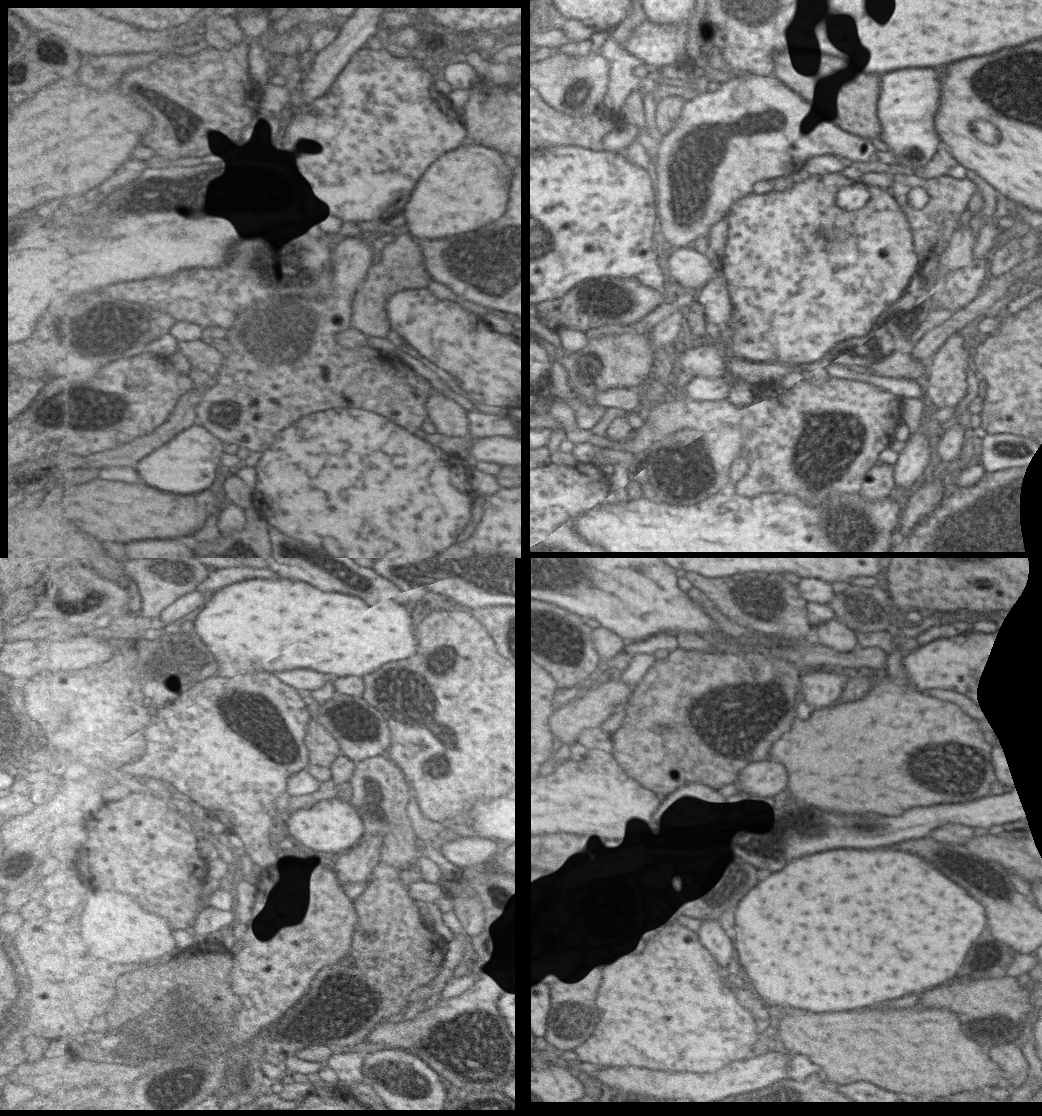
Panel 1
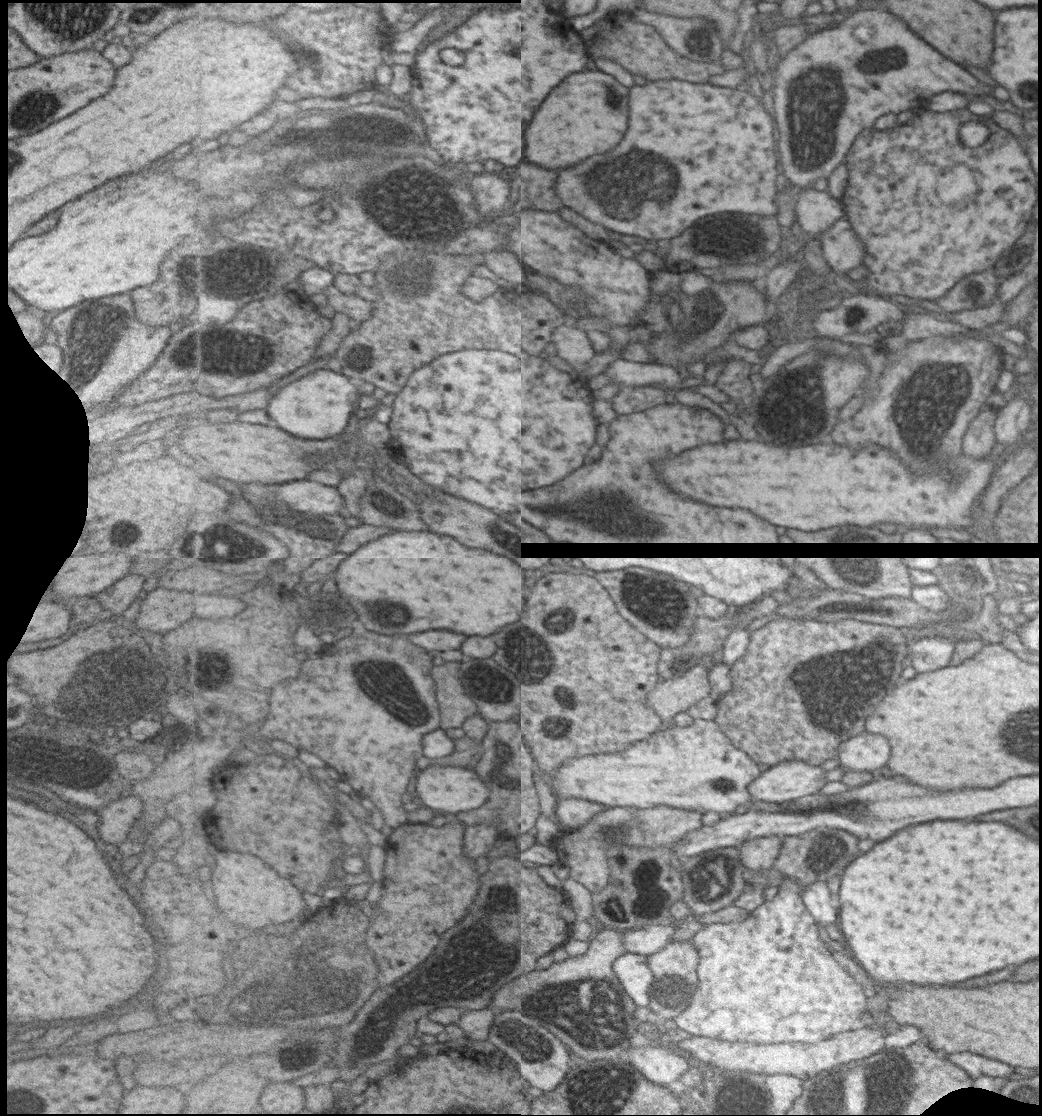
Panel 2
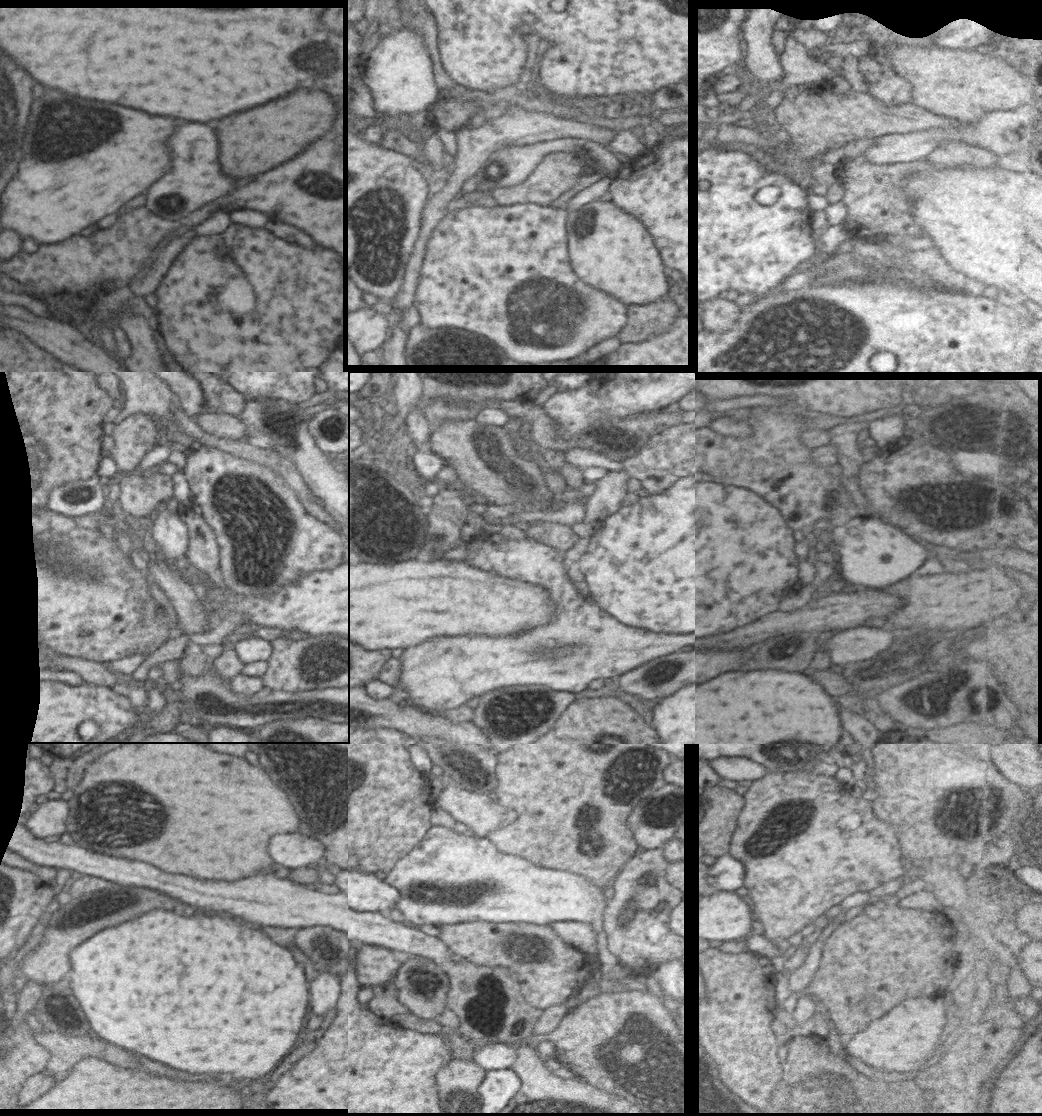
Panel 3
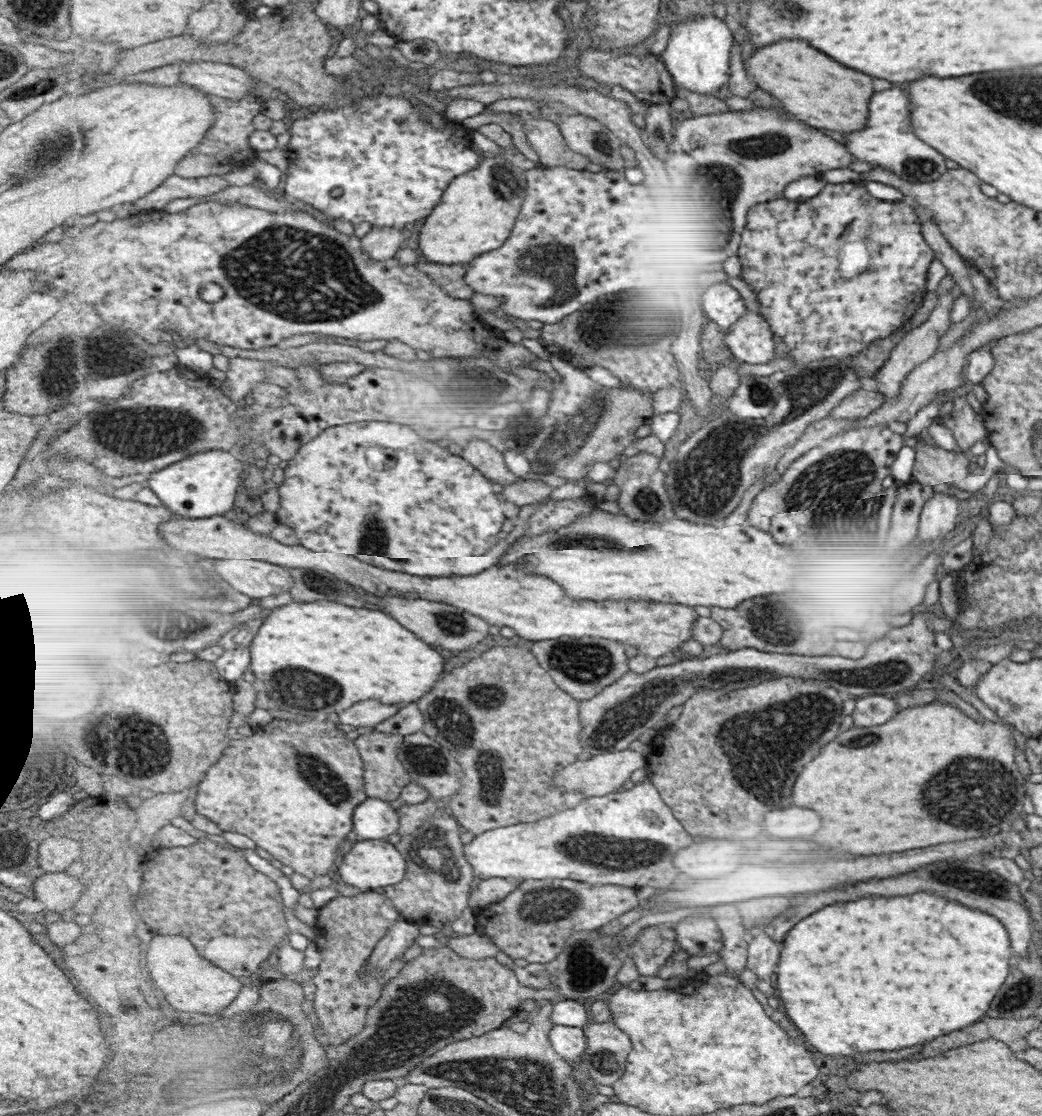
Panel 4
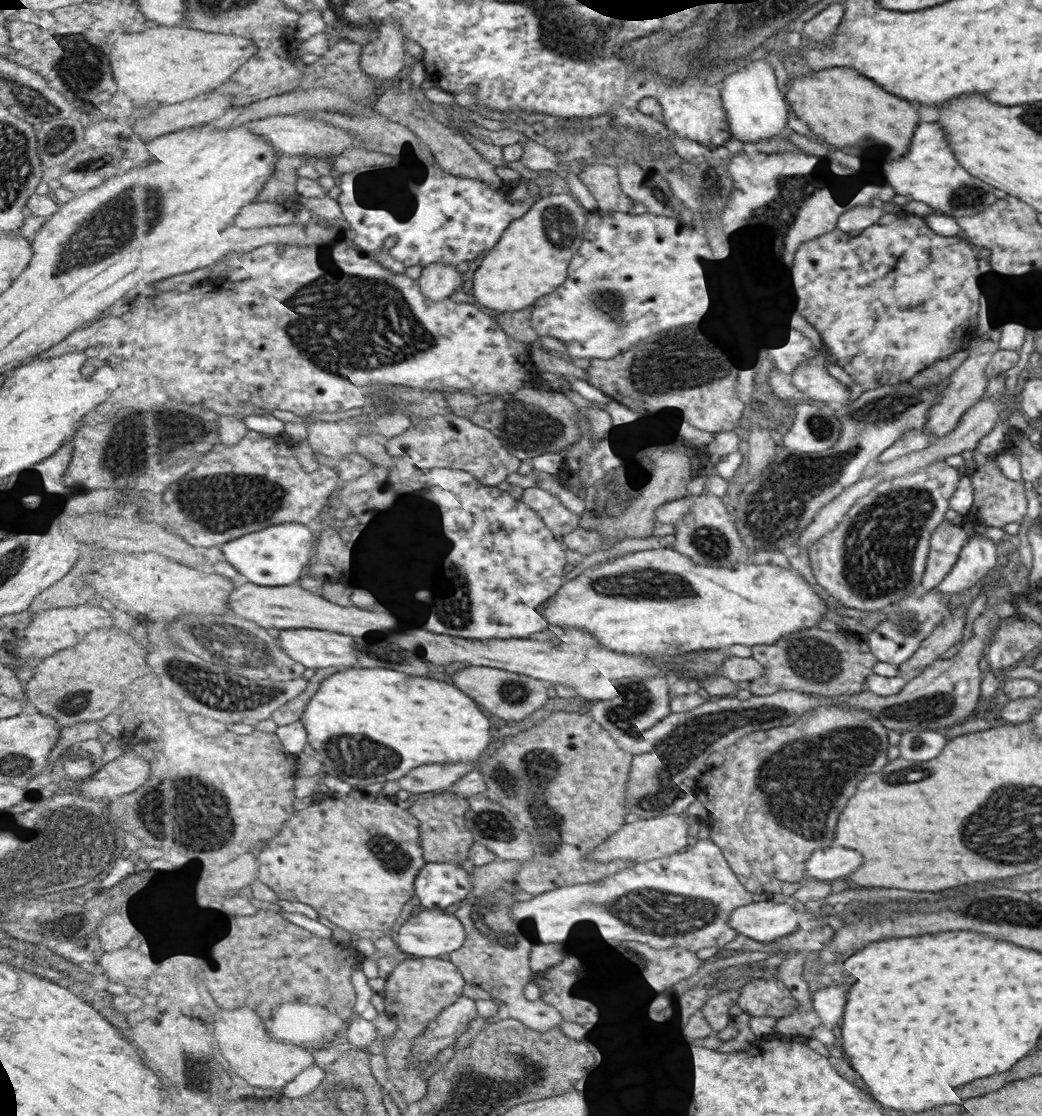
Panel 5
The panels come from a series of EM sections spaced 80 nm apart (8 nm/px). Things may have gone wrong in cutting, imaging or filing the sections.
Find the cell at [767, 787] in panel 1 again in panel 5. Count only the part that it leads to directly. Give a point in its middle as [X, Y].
[830, 865]

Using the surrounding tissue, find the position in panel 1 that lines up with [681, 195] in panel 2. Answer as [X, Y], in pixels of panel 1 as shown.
[562, 258]

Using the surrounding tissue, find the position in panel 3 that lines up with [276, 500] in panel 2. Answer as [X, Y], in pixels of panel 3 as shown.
[908, 649]

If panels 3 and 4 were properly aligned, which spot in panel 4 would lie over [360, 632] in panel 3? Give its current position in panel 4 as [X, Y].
[742, 592]

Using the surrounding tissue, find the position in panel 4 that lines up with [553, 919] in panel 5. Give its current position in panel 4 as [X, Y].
[493, 857]

